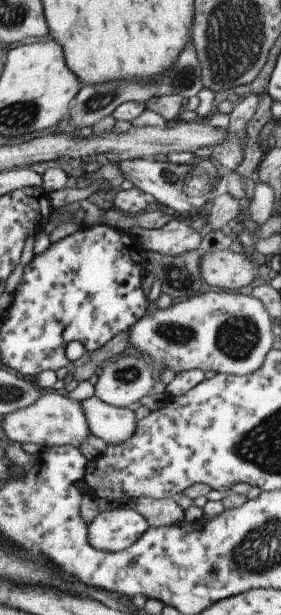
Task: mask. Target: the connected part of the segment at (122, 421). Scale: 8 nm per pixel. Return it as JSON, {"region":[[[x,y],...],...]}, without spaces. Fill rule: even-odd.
{"region":[[[92,396],[80,402],[88,431],[108,444],[122,444],[134,434],[136,421],[131,410],[114,408]]]}

